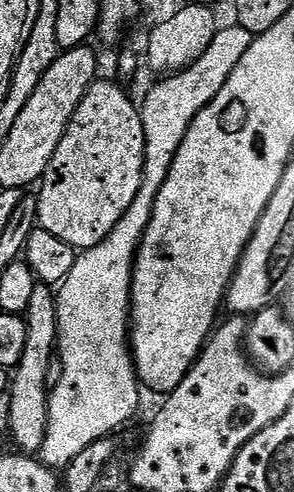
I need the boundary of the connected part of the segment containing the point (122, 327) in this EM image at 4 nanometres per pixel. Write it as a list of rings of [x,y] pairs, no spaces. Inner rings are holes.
[[[232,26],[222,27],[214,36],[214,41],[207,46],[197,61],[182,69],[166,75],[149,93],[145,101],[140,101],[139,111],[143,122],[143,138],[145,139],[145,157],[143,158],[143,178],[139,186],[139,194],[135,194],[135,202],[127,206],[127,214],[115,222],[115,230],[99,242],[99,246],[84,249],[78,255],[75,266],[71,266],[71,274],[56,289],[58,330],[56,355],[61,358],[63,378],[48,393],[49,413],[47,414],[46,437],[39,451],[39,459],[46,468],[63,470],[91,442],[112,437],[116,428],[121,428],[137,412],[141,404],[141,392],[137,378],[137,369],[133,366],[131,351],[131,305],[129,295],[133,289],[133,261],[137,259],[137,248],[141,245],[143,234],[151,220],[155,198],[167,180],[171,170],[171,162],[175,162],[175,154],[199,110],[203,110],[213,99],[227,78],[231,78],[231,70],[241,59],[255,39],[253,33],[246,28]]]

